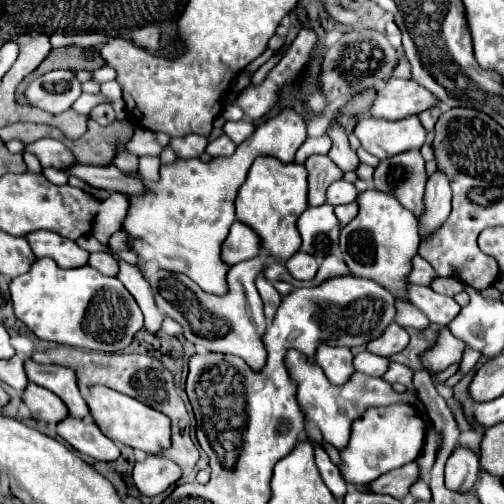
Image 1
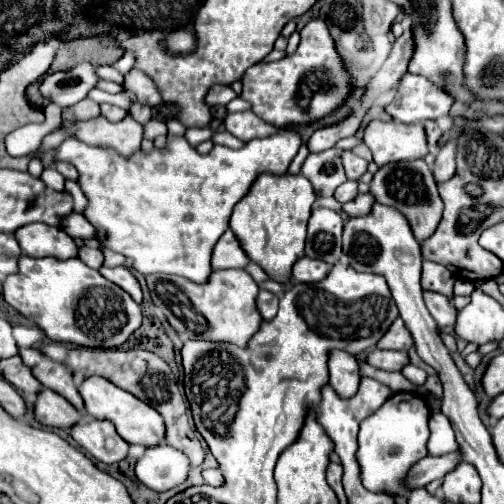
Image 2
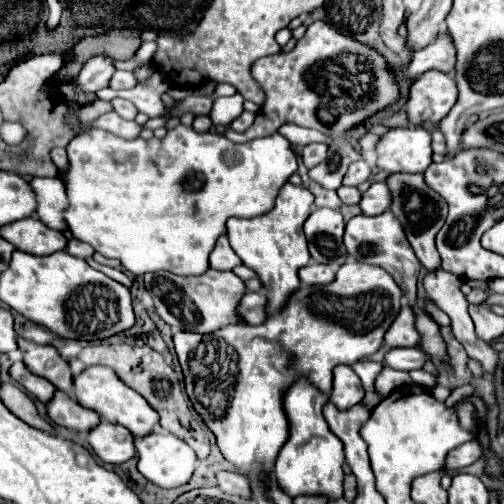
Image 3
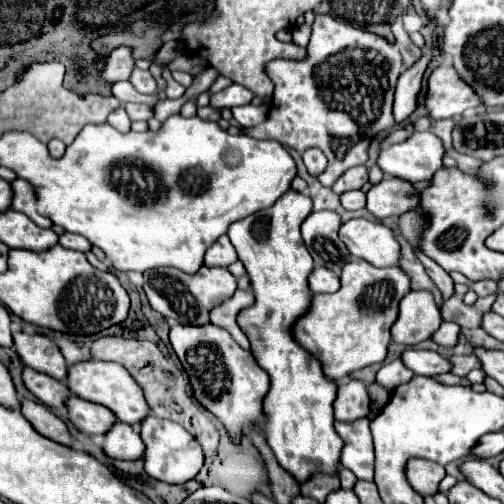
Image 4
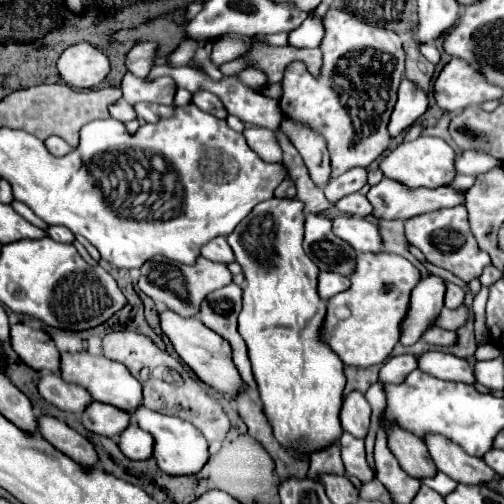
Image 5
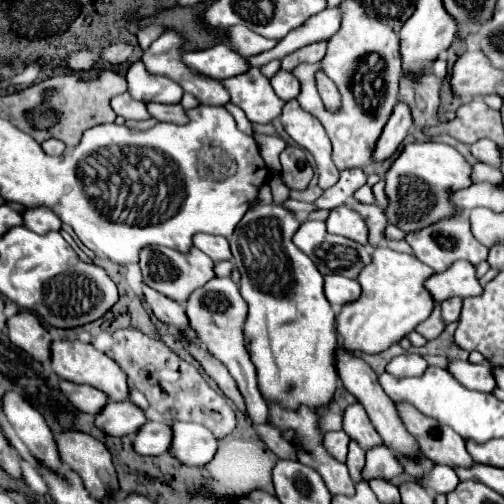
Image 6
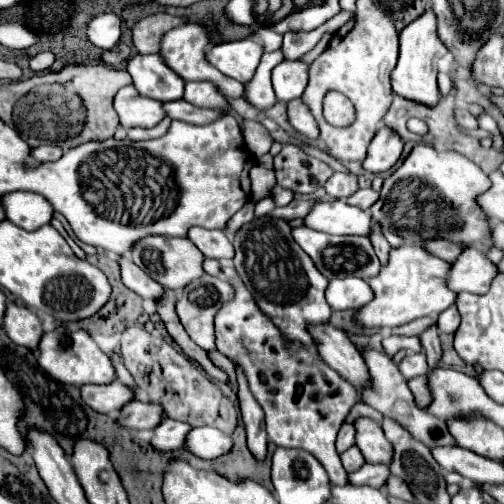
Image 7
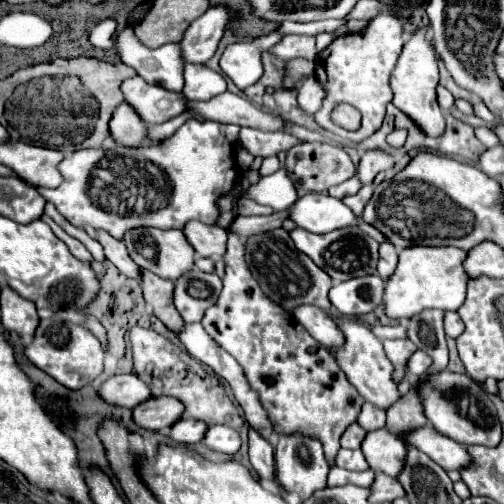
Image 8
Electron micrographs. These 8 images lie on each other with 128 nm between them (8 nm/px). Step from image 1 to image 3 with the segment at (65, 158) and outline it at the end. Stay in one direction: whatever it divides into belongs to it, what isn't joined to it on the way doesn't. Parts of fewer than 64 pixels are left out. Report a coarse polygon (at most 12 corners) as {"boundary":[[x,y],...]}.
{"boundary":[[88,130],[66,224],[132,274],[200,276],[232,216],[296,172],[282,134],[234,144]]}

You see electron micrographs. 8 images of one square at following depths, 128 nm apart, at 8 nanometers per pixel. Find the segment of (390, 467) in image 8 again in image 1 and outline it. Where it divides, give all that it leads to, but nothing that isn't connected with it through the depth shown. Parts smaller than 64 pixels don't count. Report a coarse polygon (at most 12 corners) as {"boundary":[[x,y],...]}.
{"boundary":[[322,344],[316,362],[340,386],[352,374],[352,352]]}

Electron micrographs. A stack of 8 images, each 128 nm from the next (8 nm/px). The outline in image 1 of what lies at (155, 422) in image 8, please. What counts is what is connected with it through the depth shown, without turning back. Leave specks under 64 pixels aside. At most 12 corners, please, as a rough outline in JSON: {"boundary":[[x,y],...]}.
{"boundary":[[28,384],[22,400],[34,420],[58,424],[66,404],[38,384]]}

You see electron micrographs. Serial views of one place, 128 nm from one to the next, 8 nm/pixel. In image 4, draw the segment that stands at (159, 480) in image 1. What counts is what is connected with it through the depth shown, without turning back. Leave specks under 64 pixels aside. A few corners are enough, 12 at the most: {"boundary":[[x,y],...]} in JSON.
{"boundary":[[142,420],[146,472],[184,484],[204,464],[180,424]]}

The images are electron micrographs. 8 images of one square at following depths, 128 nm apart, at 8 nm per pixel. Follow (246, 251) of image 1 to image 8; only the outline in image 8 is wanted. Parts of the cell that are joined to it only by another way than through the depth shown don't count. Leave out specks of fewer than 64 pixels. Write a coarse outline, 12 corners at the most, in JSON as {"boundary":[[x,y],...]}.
{"boundary":[[196,220],[184,236],[196,254],[222,258],[228,232]]}

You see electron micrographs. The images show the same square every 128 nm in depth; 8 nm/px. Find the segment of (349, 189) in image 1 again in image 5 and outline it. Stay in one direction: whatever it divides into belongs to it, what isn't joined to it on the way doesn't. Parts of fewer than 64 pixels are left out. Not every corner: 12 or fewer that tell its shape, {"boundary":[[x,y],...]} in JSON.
{"boundary":[[360,192],[338,200],[336,210],[366,218],[372,204]]}

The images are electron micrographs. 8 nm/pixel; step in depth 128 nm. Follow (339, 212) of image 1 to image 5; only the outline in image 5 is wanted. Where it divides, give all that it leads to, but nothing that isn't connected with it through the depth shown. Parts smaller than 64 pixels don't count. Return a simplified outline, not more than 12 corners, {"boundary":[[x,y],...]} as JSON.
{"boundary":[[382,178],[370,188],[374,216],[408,220],[466,204],[458,188],[418,188]]}

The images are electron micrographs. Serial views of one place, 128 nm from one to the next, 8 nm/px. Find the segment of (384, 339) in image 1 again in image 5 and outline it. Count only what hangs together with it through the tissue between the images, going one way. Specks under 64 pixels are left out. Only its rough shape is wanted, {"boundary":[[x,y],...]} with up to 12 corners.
{"boundary":[[424,276],[412,290],[402,346],[412,346],[444,306],[446,280]]}

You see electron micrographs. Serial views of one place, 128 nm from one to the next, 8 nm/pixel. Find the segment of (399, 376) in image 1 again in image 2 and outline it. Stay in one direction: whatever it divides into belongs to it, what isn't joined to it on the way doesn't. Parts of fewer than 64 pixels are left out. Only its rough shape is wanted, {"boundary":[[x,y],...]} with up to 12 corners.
{"boundary":[[404,366],[402,374],[416,386],[426,382],[426,372],[418,366]]}

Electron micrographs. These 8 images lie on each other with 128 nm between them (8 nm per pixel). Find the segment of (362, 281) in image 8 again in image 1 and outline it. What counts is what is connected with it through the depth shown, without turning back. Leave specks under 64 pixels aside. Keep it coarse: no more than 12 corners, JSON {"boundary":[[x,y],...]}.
{"boundary":[[296,252],[286,268],[296,280],[312,280],[320,262]]}

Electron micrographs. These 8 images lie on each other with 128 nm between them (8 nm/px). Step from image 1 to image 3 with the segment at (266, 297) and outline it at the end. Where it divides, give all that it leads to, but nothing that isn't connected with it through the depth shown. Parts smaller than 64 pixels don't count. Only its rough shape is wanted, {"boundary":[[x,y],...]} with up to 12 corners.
{"boundary":[[246,292],[240,300],[242,324],[266,320],[266,296]]}

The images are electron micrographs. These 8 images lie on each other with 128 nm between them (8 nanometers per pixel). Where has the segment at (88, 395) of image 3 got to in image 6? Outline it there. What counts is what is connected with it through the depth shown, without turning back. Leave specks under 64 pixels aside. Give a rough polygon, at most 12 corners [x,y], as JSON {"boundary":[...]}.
{"boundary":[[80,340],[50,344],[64,380],[128,400],[128,380],[110,356]]}

